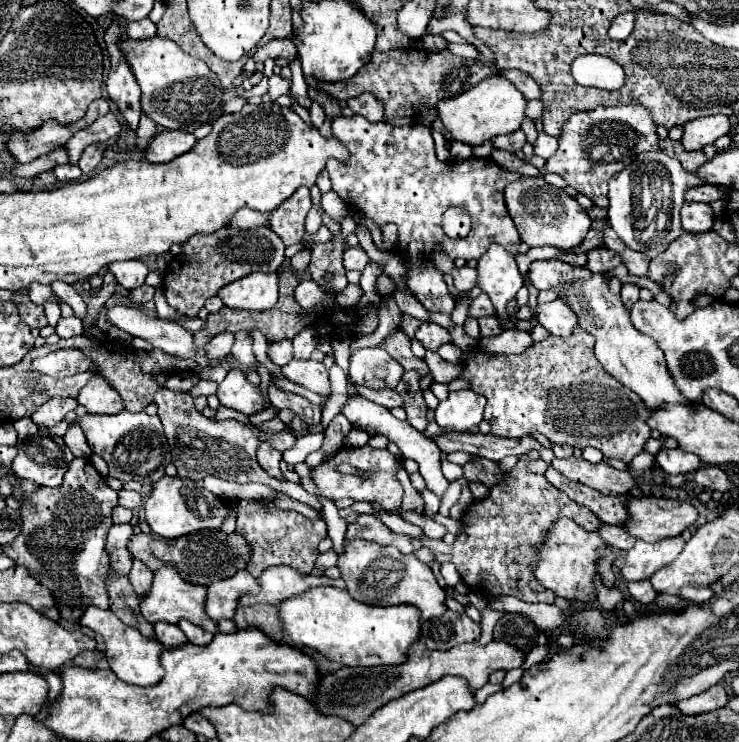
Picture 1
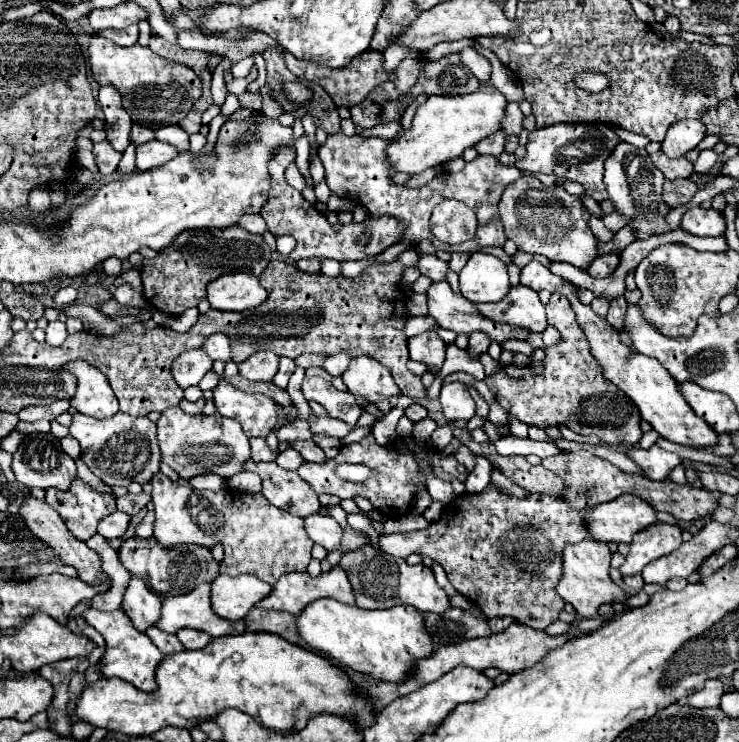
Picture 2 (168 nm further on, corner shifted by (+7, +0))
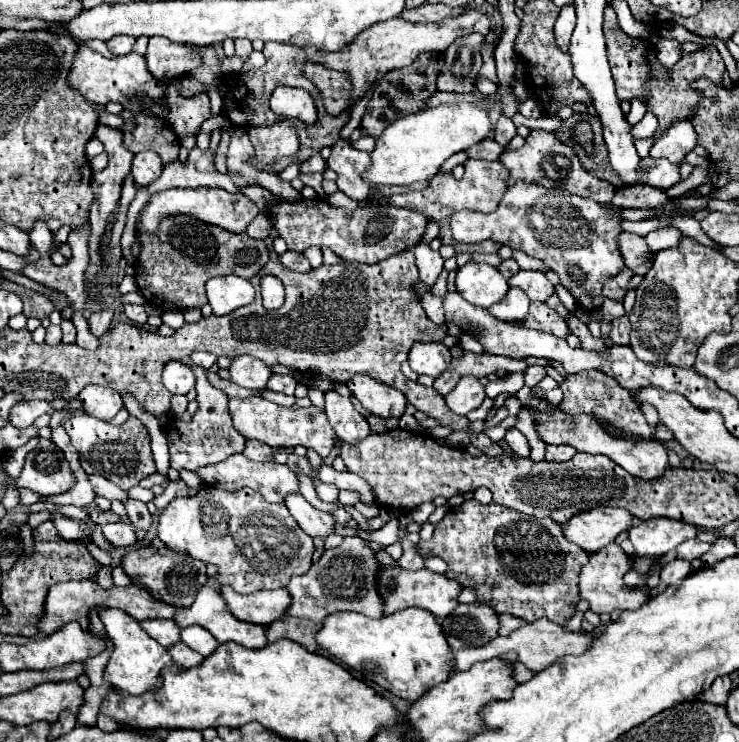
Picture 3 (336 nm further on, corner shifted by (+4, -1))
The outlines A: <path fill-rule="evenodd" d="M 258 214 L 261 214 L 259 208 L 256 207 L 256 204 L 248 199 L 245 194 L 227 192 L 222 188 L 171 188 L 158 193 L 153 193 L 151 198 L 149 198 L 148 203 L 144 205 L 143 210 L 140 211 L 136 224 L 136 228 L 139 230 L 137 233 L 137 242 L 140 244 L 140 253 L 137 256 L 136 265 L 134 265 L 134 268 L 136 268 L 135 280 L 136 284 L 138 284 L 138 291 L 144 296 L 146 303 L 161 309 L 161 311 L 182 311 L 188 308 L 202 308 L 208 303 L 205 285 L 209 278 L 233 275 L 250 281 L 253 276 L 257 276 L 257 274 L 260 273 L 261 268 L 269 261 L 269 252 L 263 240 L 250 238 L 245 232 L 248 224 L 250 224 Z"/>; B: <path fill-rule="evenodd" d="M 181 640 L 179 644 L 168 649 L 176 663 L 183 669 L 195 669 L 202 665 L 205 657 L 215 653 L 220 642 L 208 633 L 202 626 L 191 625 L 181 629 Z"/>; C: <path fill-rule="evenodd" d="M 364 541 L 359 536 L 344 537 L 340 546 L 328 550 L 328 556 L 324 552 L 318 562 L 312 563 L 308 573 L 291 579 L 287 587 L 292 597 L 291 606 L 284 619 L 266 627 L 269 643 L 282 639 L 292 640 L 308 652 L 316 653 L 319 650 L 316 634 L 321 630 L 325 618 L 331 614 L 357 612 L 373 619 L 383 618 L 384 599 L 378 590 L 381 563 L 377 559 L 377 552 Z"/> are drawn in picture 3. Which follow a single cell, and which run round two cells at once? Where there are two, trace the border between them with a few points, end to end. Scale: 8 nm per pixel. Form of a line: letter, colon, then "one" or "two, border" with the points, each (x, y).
A: two, border (139, 231), (151, 232), (165, 214), (183, 213), (228, 231), (244, 233)
B: two, border (182, 642), (194, 650), (205, 656)
C: two, border (286, 615), (302, 617), (322, 623)

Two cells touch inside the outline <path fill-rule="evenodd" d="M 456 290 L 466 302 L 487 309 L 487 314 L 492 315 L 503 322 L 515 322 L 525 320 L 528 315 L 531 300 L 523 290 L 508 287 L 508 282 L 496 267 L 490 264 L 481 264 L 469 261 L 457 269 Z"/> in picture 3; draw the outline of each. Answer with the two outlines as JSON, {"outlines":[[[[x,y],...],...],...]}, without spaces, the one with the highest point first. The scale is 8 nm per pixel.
{"outlines":[[[[469,261],[457,269],[456,290],[466,302],[487,309],[508,293],[508,282],[496,267]]],[[[509,287],[508,293],[496,304],[487,308],[487,314],[503,322],[525,320],[531,300],[523,290]]]]}

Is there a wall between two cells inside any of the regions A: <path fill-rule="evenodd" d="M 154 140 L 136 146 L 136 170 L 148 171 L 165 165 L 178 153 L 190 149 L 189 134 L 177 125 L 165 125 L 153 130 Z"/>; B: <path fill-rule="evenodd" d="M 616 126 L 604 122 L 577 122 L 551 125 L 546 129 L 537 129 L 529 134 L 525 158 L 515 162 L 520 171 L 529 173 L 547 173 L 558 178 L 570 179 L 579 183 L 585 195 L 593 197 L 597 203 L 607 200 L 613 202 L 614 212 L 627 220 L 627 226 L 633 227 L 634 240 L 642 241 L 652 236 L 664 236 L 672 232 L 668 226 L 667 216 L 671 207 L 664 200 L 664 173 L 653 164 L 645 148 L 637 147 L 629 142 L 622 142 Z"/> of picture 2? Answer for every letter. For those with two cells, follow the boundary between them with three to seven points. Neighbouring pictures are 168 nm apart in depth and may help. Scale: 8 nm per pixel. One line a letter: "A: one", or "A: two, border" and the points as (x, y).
A: two, border (154, 139), (170, 142), (180, 152)
B: two, border (622, 142), (610, 153), (603, 164), (602, 180), (608, 197)

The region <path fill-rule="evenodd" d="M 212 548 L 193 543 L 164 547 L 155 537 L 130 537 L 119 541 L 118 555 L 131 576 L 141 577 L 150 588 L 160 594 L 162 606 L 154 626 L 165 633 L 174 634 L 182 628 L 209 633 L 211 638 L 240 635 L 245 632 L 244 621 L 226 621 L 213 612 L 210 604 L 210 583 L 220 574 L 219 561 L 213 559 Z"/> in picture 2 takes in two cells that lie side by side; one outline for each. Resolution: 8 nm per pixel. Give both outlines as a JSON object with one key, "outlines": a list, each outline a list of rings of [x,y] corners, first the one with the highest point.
{"outlines":[[[[130,537],[119,541],[118,555],[125,569],[131,576],[141,577],[150,588],[160,596],[174,596],[193,591],[198,584],[210,584],[220,574],[219,561],[213,559],[212,548],[193,543],[183,543],[174,547],[164,547],[155,537],[142,539]]],[[[206,582],[198,584],[198,587],[194,587],[194,590],[189,593],[160,596],[160,600],[162,600],[162,606],[154,626],[165,633],[174,634],[179,629],[191,628],[209,633],[211,638],[214,638],[225,635],[240,635],[245,632],[244,621],[226,621],[213,612],[210,604],[210,584]]]]}

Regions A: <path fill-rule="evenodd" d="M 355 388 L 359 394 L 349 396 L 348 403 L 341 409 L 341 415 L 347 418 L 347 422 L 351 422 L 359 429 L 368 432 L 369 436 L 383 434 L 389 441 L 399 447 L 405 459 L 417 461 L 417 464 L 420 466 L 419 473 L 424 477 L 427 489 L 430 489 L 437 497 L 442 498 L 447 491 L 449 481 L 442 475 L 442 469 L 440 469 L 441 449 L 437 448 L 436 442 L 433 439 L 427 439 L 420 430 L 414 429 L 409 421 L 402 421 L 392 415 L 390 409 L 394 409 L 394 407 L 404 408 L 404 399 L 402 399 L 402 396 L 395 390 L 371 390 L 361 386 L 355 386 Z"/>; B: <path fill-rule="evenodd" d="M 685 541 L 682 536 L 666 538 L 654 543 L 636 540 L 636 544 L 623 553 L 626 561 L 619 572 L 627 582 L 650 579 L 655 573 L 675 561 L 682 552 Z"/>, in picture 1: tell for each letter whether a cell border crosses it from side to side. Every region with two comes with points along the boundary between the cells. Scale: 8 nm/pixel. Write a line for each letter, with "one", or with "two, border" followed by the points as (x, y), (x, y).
A: two, border (359, 394), (377, 404), (382, 404), (389, 410)
B: one

